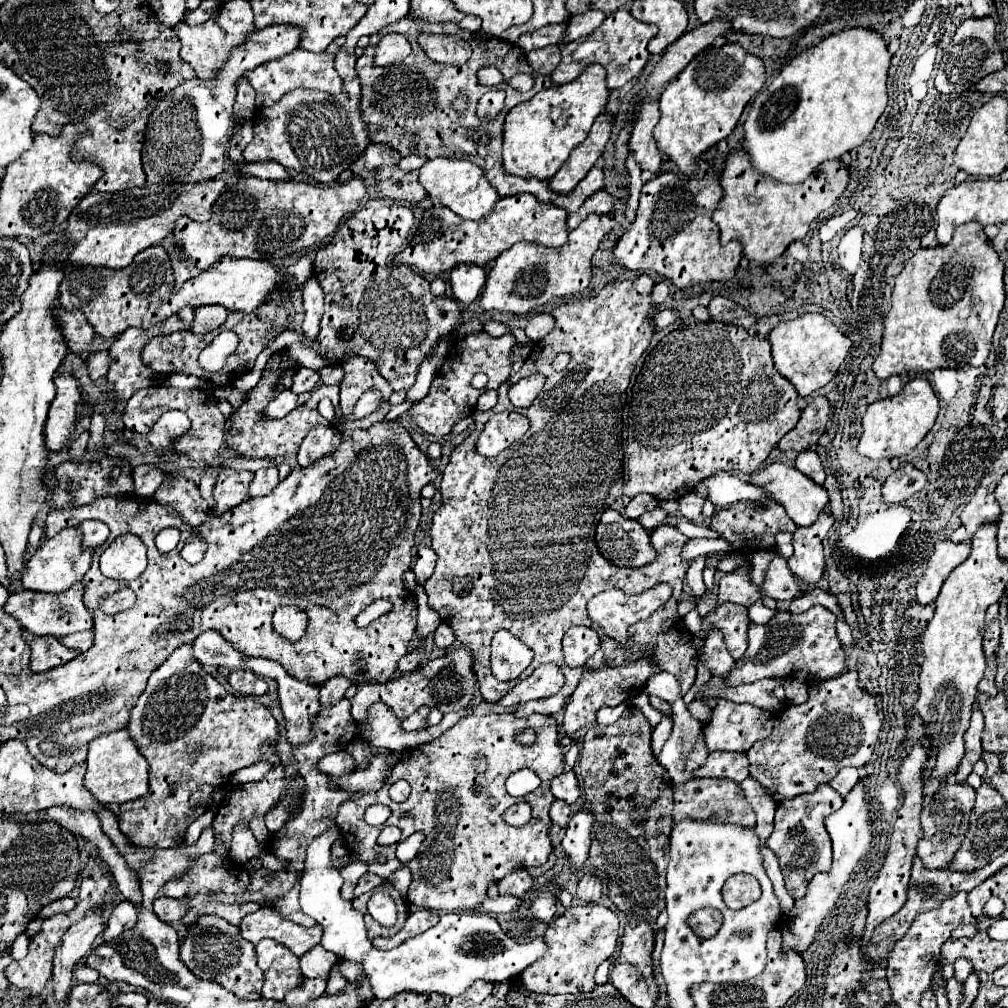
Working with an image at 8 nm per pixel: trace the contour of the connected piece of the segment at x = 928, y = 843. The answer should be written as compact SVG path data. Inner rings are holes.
M955 782L955 784L941 784L939 792L927 800L921 812L921 826L923 826L923 838L917 844L917 856L923 860L927 868L943 868L959 850L967 826L969 826L969 814L975 804L975 790L967 782Z

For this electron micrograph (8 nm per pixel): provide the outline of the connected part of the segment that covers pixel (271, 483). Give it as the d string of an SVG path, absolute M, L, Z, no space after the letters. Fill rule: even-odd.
M267 468L267 470L259 470L251 482L251 490L249 490L249 498L257 498L257 496L267 496L271 494L271 490L277 486L279 482L279 472L277 468Z

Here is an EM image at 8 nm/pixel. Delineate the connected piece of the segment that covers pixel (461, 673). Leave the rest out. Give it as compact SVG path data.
M467 648L451 650L443 658L435 658L429 664L425 664L421 670L401 674L399 678L393 678L387 684L359 684L357 694L351 698L353 718L357 722L365 722L367 710L377 702L387 704L399 720L411 716L421 706L439 708L443 714L463 710L471 702L471 698L475 694L475 686L477 686L477 678L471 670L471 654L465 650Z

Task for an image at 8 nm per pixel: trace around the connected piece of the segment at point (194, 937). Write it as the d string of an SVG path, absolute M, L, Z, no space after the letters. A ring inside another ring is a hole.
M205 914L187 928L187 934L179 948L179 958L197 978L217 982L243 1000L255 1000L261 996L263 970L257 966L253 944L241 938L239 926L233 926L215 914Z

